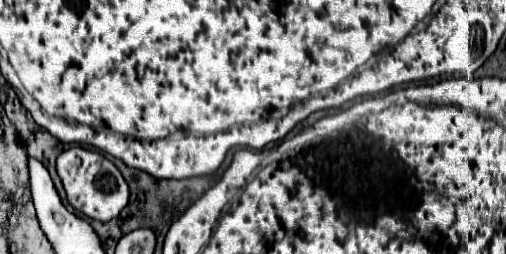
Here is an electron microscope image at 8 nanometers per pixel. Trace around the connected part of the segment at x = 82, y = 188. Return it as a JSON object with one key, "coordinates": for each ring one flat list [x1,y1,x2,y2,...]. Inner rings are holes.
{"coordinates":[[72,147,58,155,56,167,58,167,58,175,64,183,68,203,76,211,84,213,86,217,106,223,106,221,118,217,120,211,128,205,128,199,130,199,128,183,124,181,122,173,116,169,116,165,112,161,108,161,102,153,88,151,84,147]]}

